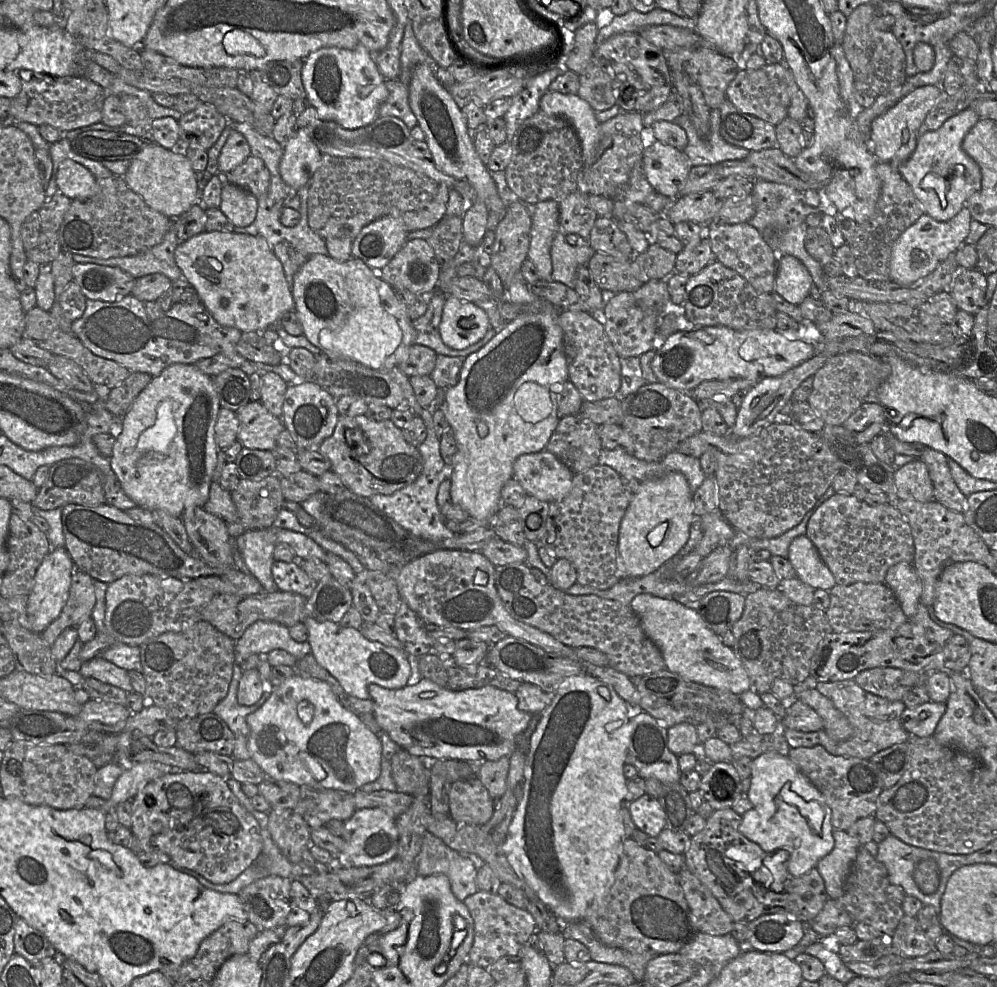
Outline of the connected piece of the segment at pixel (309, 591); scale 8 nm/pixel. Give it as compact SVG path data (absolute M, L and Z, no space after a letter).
M274 561L272 576L279 591L296 593L306 599L310 598L318 584L300 567L299 561Z

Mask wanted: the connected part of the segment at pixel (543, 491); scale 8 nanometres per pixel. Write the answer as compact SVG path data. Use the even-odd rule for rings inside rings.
M548 450L522 454L513 464L513 478L527 495L548 503L559 502L568 495L574 475Z

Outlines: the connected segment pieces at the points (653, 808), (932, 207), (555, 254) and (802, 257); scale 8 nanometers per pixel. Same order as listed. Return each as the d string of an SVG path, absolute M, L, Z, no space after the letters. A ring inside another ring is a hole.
M644 794L628 805L631 818L649 837L655 837L665 828L665 814L658 799Z
M968 107L946 120L937 130L924 133L918 138L917 146L913 154L898 169L902 177L911 186L914 195L924 209L924 213L938 221L948 221L952 219L965 207L967 199L981 188L981 169L962 147L962 142L966 134L980 119L979 114Z
M559 230L550 248L552 261L551 280L575 289L577 268L582 265L586 266L595 253L596 251L588 242L582 246L568 244L565 239L565 233Z
M760 179L754 181L751 196L755 205L756 213L748 223L755 227L760 233L762 233L766 227L775 227L779 232L780 242L775 250L777 263L783 256L794 256L798 258L811 274L814 285L816 285L821 292L826 291L826 274L824 273L820 263L807 252L804 246L805 235L808 228L805 222L806 217L810 214L821 211L819 206L814 208L806 204L803 192L798 191L797 189L786 184Z

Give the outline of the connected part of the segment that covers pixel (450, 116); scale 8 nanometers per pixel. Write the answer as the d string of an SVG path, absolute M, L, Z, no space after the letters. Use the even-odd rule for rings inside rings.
M427 65L416 66L408 88L410 108L416 117L417 125L425 134L425 142L435 165L454 179L453 189L464 199L463 214L471 207L474 199L480 199L489 212L498 213L502 217L508 204L498 195L491 172L475 150L473 133L468 129L461 108L447 88Z

